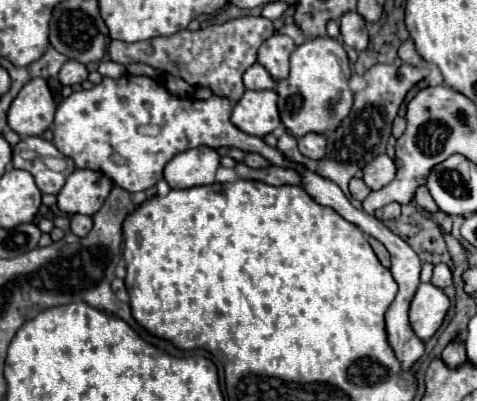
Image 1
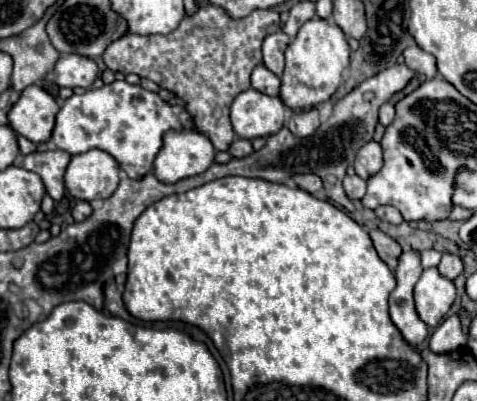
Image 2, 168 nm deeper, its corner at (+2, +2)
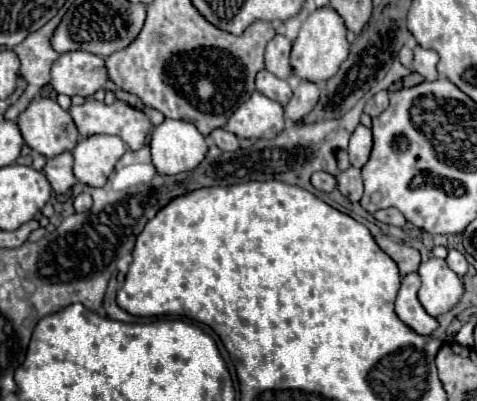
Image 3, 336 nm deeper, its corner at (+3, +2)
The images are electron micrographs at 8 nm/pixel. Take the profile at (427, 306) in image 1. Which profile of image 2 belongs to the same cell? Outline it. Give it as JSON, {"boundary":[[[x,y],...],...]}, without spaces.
{"boundary":[[[426,268],[414,286],[414,300],[420,318],[428,326],[438,326],[456,298],[454,282],[444,278],[438,268]]]}

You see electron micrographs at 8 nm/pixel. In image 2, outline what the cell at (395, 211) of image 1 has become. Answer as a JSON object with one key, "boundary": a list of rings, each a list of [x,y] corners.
{"boundary":[[[378,206],[374,212],[376,212],[376,216],[378,216],[380,220],[386,220],[386,222],[390,222],[390,224],[402,224],[402,222],[404,222],[402,214],[400,214],[394,206]]]}

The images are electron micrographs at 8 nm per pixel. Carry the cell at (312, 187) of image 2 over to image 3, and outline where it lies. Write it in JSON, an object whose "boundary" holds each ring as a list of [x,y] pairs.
{"boundary":[[[315,172],[311,176],[311,184],[317,190],[321,190],[321,192],[331,192],[337,186],[337,178],[331,176],[331,174],[327,174],[327,172]]]}

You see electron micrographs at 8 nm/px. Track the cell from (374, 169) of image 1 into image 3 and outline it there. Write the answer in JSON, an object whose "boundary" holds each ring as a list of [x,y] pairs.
{"boundary":[[[363,124],[357,126],[357,130],[353,132],[351,140],[349,140],[349,160],[355,168],[363,168],[367,164],[367,158],[371,156],[371,148],[373,148],[373,134],[369,128],[365,128]]]}

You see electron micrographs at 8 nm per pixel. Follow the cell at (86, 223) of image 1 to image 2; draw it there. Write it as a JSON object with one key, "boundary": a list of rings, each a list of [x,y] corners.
{"boundary":[[[84,200],[76,202],[76,206],[72,208],[72,216],[74,216],[76,222],[82,222],[84,218],[88,218],[88,214],[92,214],[92,206],[88,202],[84,202]]]}

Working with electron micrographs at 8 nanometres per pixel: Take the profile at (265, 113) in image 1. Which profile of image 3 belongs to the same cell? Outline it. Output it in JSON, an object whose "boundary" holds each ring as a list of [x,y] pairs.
{"boundary":[[[255,92],[233,112],[225,128],[237,138],[275,138],[285,128],[283,106]]]}

